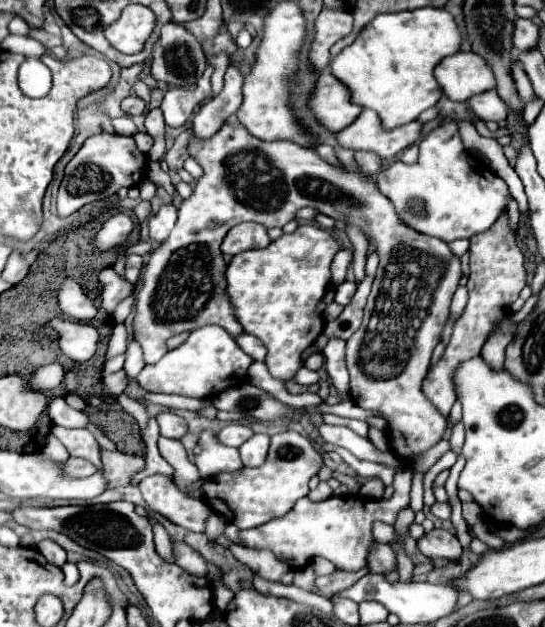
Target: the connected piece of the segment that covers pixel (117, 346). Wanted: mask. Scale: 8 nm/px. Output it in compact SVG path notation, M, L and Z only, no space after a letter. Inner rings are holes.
M116 324L114 334L112 334L112 338L110 338L110 344L108 344L108 354L106 354L106 358L112 358L112 356L116 356L116 354L126 352L126 340L128 340L128 332L126 332L124 324Z

